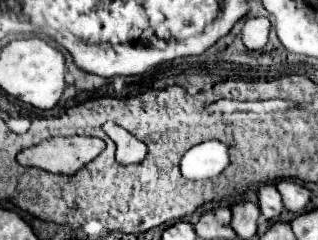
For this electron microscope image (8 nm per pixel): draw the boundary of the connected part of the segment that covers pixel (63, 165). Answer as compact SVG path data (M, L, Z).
M74 135L74 137L50 137L34 147L26 147L18 153L18 163L26 167L38 167L50 173L72 175L82 165L92 161L104 151L104 141L98 137Z

